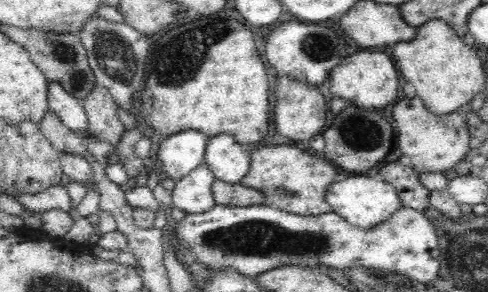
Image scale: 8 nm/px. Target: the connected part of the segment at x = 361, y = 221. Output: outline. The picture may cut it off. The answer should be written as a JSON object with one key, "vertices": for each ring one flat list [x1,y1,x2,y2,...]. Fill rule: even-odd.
{"vertices":[[362,174,351,175,339,182,333,181,327,188,325,199,331,205,331,210,343,217,351,226,363,230,377,226,402,207,402,198,393,185,382,178]]}

